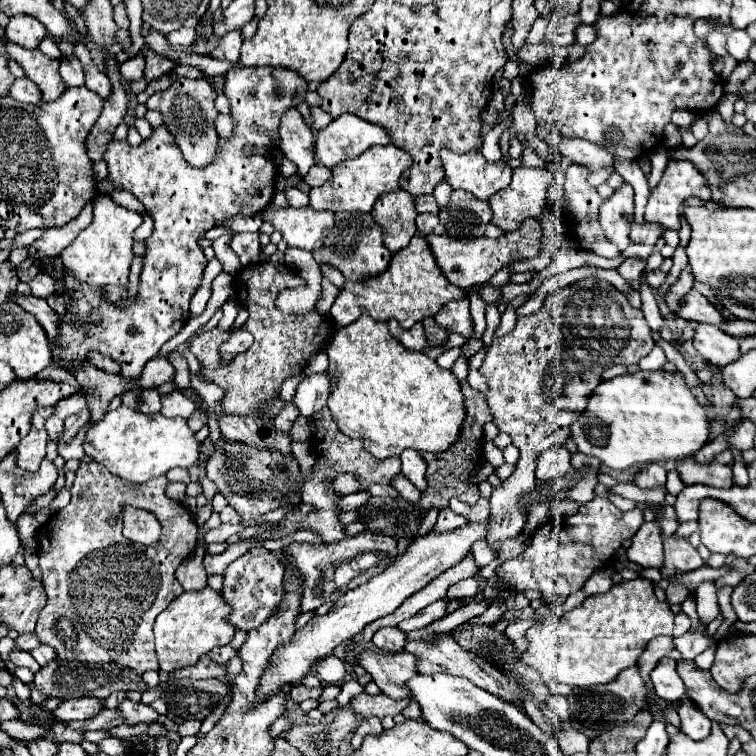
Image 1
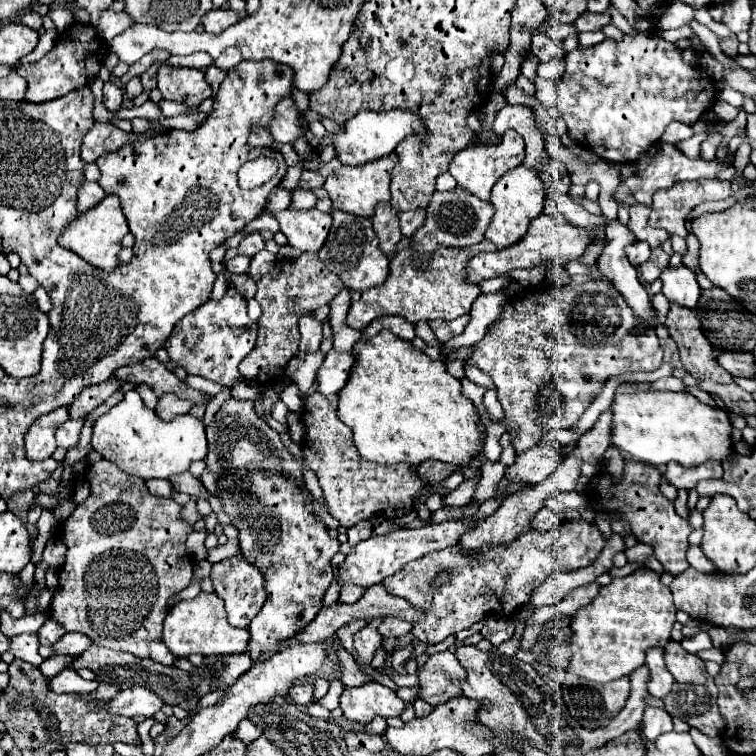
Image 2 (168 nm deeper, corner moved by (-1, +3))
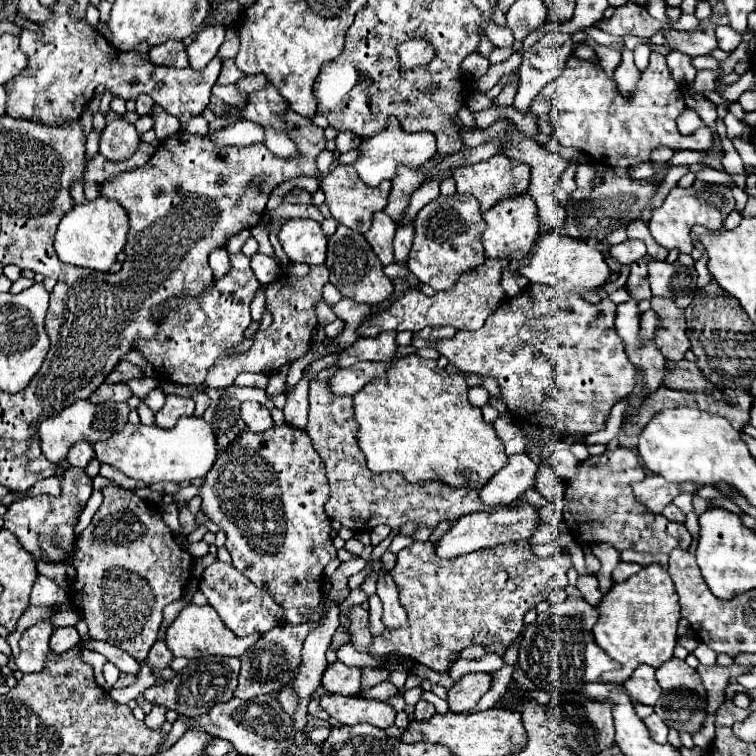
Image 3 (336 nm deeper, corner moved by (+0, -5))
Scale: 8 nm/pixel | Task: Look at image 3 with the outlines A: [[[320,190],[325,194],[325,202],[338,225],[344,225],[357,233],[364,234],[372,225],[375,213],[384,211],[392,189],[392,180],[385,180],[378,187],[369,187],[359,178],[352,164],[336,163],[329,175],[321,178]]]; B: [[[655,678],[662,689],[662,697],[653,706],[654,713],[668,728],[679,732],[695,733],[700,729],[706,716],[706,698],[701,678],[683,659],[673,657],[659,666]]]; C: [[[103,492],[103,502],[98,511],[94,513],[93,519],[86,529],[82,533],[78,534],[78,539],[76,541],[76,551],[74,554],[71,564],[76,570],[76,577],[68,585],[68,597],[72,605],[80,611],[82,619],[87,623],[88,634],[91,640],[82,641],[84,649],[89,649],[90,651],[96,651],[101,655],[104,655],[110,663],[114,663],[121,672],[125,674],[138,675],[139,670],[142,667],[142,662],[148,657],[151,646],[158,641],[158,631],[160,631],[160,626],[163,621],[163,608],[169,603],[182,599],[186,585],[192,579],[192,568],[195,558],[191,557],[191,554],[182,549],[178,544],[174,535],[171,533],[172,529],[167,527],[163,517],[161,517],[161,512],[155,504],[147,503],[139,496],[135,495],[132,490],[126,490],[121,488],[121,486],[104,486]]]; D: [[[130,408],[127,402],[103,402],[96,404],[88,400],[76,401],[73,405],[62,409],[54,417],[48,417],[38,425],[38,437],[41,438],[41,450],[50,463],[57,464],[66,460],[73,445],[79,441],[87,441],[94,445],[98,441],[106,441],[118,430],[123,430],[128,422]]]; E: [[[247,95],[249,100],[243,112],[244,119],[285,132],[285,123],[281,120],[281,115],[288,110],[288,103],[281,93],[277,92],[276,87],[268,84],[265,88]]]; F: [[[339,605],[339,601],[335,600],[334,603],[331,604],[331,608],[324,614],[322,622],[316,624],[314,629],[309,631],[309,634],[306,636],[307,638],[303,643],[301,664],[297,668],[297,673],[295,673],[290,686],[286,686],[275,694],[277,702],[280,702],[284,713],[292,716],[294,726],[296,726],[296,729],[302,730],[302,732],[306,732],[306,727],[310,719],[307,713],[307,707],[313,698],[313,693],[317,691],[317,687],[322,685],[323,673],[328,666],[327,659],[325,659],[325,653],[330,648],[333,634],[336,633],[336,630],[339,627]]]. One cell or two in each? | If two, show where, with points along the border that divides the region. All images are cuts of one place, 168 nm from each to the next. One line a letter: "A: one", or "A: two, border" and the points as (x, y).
A: one
B: one
C: two, border (91, 639), (109, 642), (141, 662)
D: one
E: one
F: two, border (290, 685), (297, 697), (296, 708), (292, 715)

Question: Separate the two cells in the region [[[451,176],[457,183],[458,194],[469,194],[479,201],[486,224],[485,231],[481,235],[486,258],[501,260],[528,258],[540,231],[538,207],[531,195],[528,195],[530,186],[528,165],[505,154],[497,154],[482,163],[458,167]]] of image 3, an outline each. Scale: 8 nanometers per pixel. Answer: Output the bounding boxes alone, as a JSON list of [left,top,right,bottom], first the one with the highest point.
[[451,154,530,213],[481,193,540,260]]

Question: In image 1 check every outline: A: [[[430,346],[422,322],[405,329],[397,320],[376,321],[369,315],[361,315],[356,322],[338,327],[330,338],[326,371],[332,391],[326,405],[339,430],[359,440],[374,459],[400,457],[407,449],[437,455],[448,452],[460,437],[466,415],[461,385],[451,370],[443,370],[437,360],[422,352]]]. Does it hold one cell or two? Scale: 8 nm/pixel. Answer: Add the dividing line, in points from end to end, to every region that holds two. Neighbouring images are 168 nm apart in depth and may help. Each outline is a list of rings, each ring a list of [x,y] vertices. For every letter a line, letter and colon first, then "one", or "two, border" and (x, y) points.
A: two, border (388, 321), (389, 332), (401, 344), (409, 349), (421, 351)

